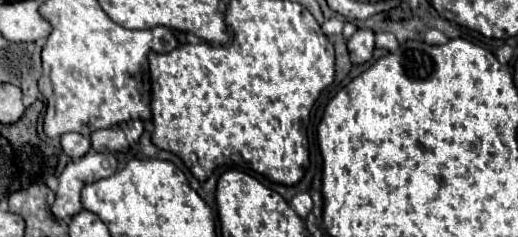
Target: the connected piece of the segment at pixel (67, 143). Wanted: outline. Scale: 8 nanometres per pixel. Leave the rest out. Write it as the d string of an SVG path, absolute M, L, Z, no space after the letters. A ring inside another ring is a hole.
M69 132L69 134L63 134L61 136L61 148L63 152L75 160L75 158L81 158L83 154L87 154L91 150L91 142L89 138L85 138L83 134L77 134L77 132Z

